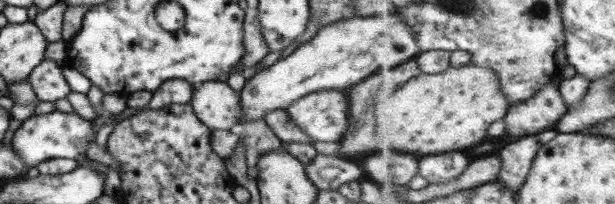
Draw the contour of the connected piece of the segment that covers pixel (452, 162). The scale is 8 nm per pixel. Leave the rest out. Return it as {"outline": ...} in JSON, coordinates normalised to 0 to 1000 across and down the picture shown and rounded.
{"outline":[[[725,750],[725,760],[699,760],[686,779],[683,828],[685,897],[715,902],[732,897],[748,877],[767,794],[769,775],[754,750]]]}

